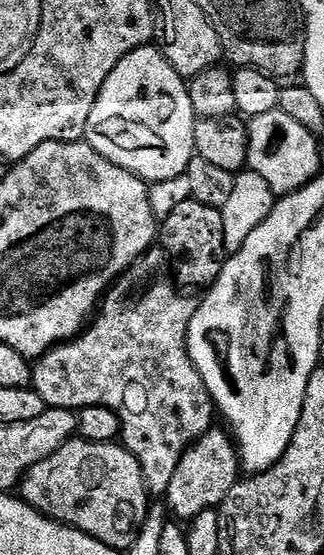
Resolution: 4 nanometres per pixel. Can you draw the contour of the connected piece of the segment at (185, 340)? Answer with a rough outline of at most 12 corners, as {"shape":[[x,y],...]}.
{"shape":[[150,249],[32,364],[46,408],[106,407],[153,497],[215,423],[198,305]]}

